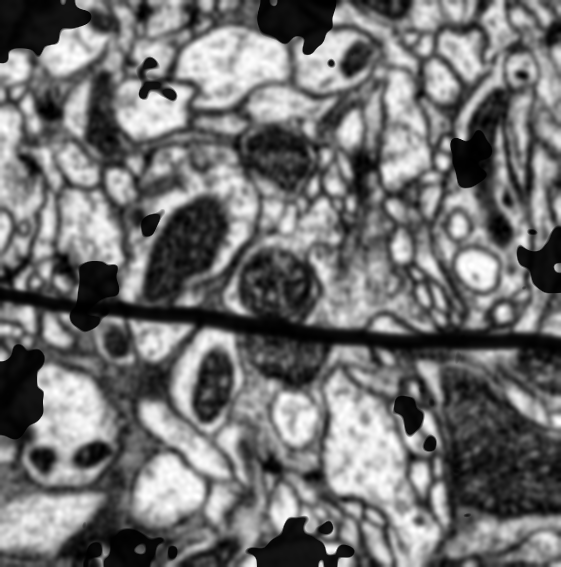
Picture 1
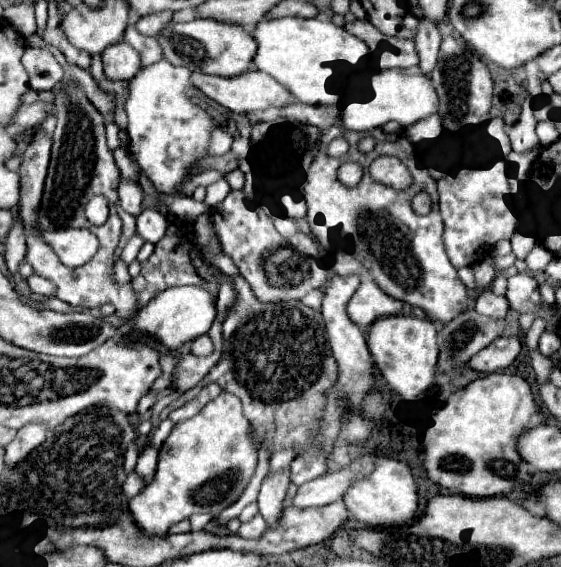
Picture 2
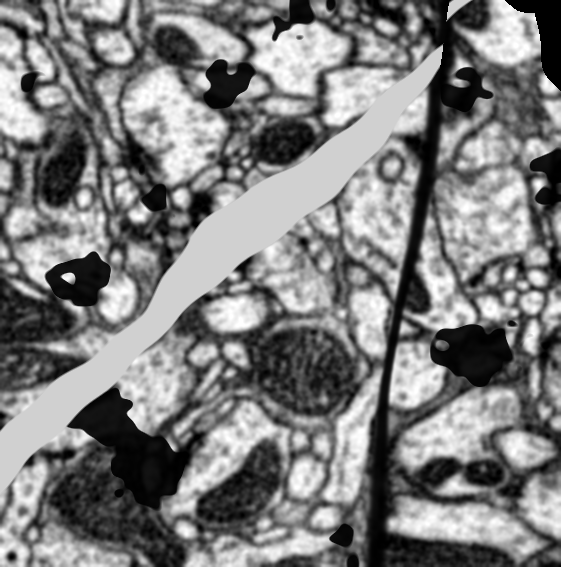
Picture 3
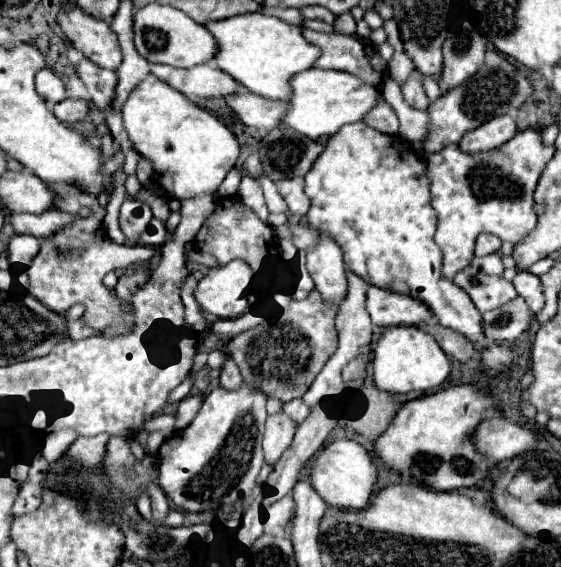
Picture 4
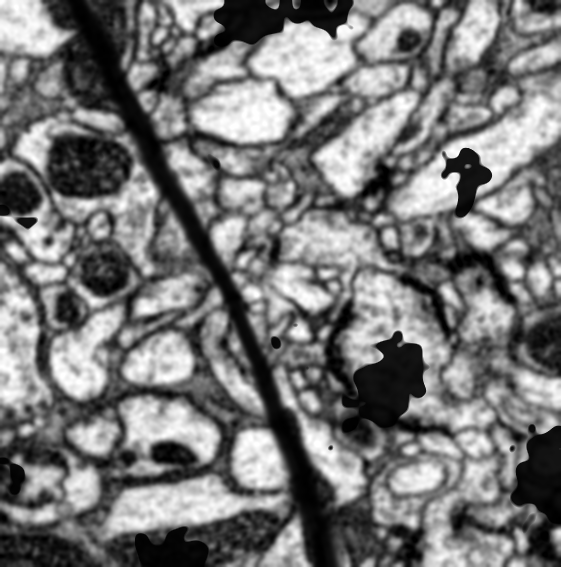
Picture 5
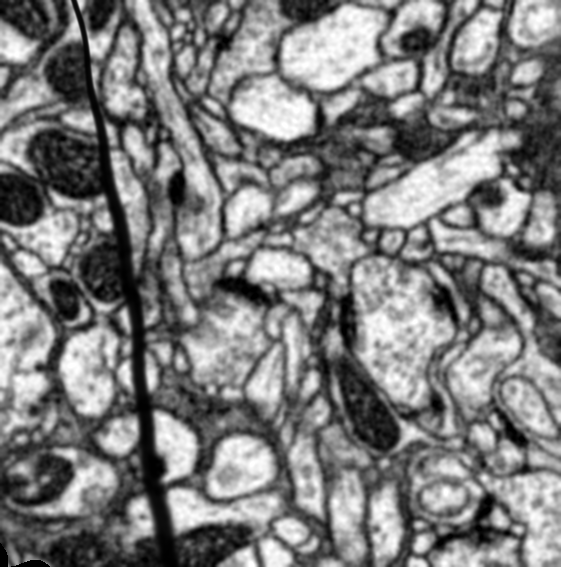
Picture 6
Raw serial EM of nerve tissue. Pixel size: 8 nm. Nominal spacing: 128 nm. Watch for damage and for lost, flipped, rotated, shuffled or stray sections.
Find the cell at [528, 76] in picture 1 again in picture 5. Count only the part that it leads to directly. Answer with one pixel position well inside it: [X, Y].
[501, 98]

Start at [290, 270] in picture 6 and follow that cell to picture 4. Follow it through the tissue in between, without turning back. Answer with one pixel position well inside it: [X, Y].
[223, 291]

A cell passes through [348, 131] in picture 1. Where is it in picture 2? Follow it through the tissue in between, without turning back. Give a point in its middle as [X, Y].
[222, 141]

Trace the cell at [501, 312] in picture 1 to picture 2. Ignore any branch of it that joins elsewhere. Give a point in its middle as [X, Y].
[40, 286]

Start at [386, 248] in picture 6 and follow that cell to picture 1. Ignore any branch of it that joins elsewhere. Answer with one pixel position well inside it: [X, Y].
[400, 245]

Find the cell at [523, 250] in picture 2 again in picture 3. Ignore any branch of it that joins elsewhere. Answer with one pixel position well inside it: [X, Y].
[541, 280]

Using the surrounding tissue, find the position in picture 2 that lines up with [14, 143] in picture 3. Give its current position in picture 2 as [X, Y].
[22, 157]

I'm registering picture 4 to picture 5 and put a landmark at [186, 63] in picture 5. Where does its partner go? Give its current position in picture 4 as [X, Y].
[350, 53]

